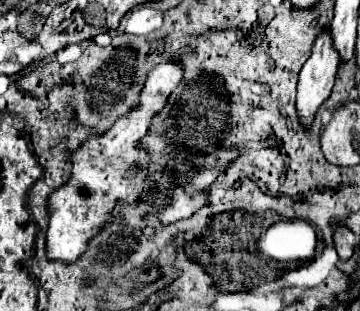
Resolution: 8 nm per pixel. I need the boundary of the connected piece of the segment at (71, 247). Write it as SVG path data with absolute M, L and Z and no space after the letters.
M162 63L152 67L146 73L146 81L140 91L138 105L128 111L128 115L120 115L116 123L104 131L100 137L84 141L78 149L74 149L68 159L72 163L70 179L52 191L46 201L50 219L46 231L46 259L62 261L66 265L76 263L80 255L88 249L88 243L94 235L102 231L102 227L110 221L114 207L136 205L142 201L144 179L148 175L150 155L142 145L142 137L150 129L152 117L158 115L172 91L182 81L182 65L180 63Z

